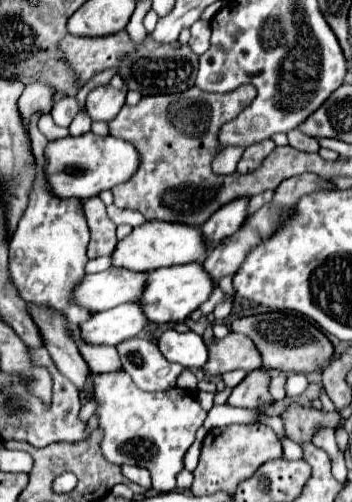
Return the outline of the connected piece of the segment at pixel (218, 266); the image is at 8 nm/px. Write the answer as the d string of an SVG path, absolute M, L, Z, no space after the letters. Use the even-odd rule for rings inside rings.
M304 173L304 175L296 175L296 177L290 177L286 181L280 183L280 187L276 189L276 195L270 203L266 203L258 213L254 213L244 227L240 227L232 237L228 237L222 245L218 245L216 249L212 249L206 257L206 261L202 263L204 271L210 275L210 279L214 283L218 283L224 275L230 275L230 273L236 273L240 269L240 265L244 263L244 257L248 255L248 249L252 245L258 245L264 237L268 237L282 221L286 221L286 217L290 215L290 209L292 205L298 201L298 197L306 195L306 193L312 193L312 191L320 191L320 189L334 189L334 185L330 185L328 181L312 175L312 173Z

